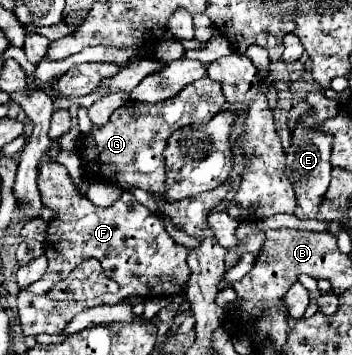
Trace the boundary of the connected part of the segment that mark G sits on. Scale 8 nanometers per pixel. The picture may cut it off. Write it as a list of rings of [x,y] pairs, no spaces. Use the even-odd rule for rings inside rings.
[[[207,76],[201,78],[199,82],[187,84],[179,94],[175,94],[175,98],[167,102],[149,104],[149,102],[129,100],[111,114],[105,126],[93,128],[89,136],[83,136],[79,140],[77,156],[81,158],[81,168],[83,172],[93,174],[95,178],[99,176],[109,184],[119,184],[119,186],[129,184],[141,190],[163,194],[163,178],[165,178],[163,150],[167,138],[181,126],[207,122],[211,116],[223,110],[223,104],[225,96],[221,84],[213,82]]]

